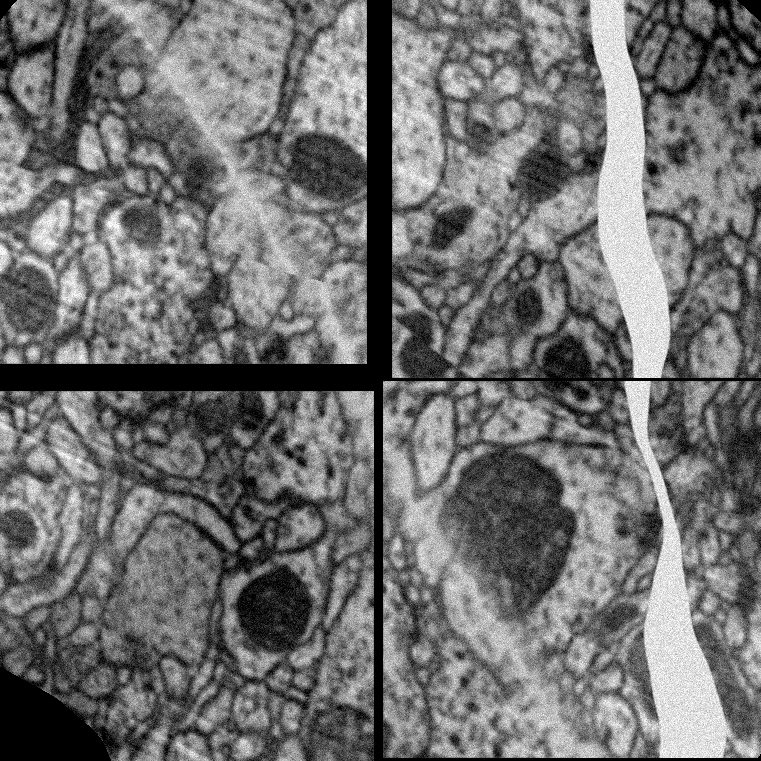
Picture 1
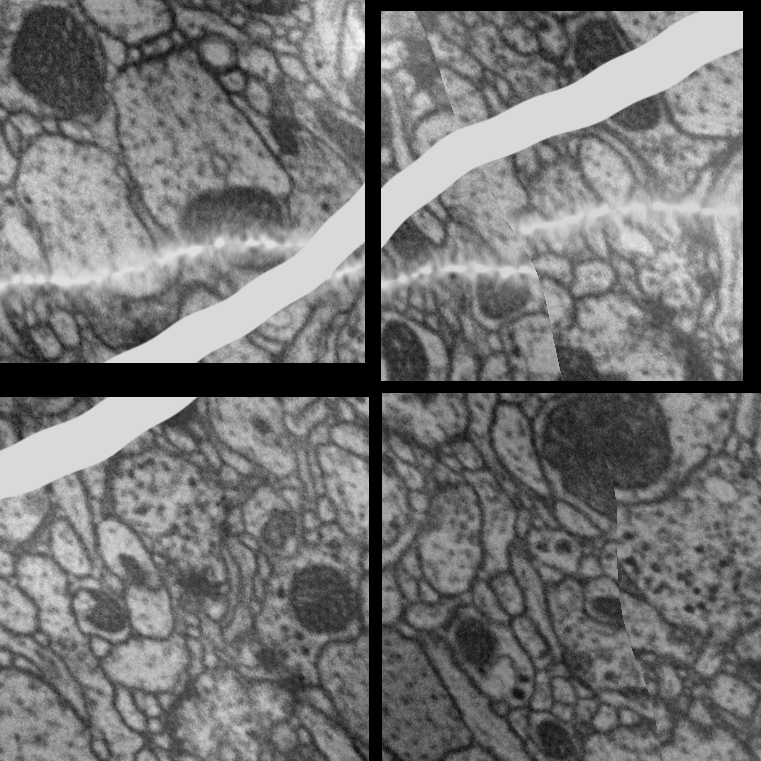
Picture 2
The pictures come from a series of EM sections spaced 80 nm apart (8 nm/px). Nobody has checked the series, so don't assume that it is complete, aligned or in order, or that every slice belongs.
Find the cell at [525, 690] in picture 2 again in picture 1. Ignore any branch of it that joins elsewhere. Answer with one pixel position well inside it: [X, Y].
[270, 609]

